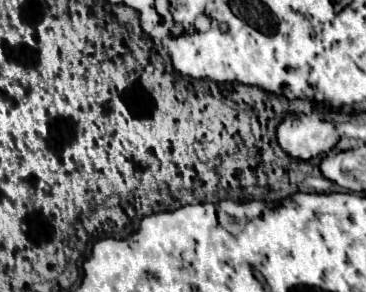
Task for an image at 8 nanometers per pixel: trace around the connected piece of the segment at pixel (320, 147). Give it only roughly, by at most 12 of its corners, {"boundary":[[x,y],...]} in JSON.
{"boundary":[[292,115],[278,127],[282,151],[298,161],[328,153],[332,121]]}

